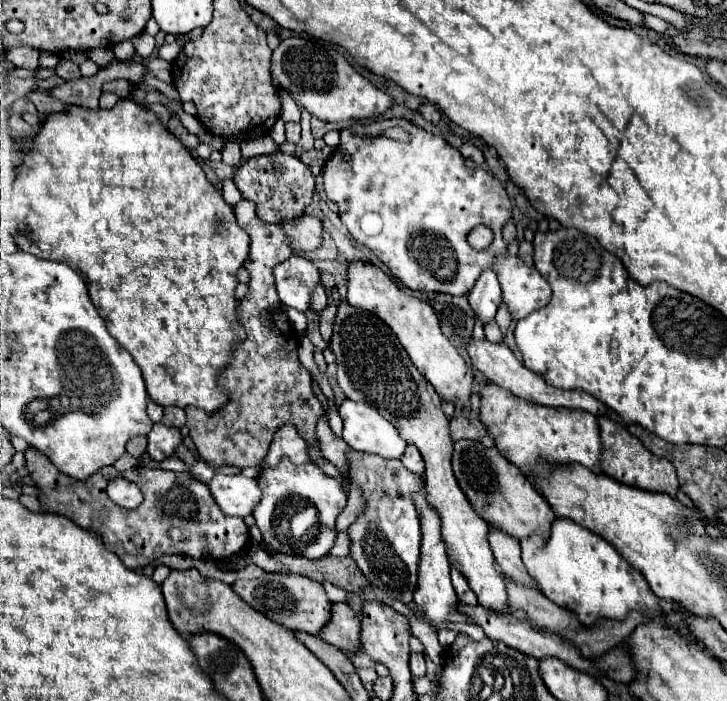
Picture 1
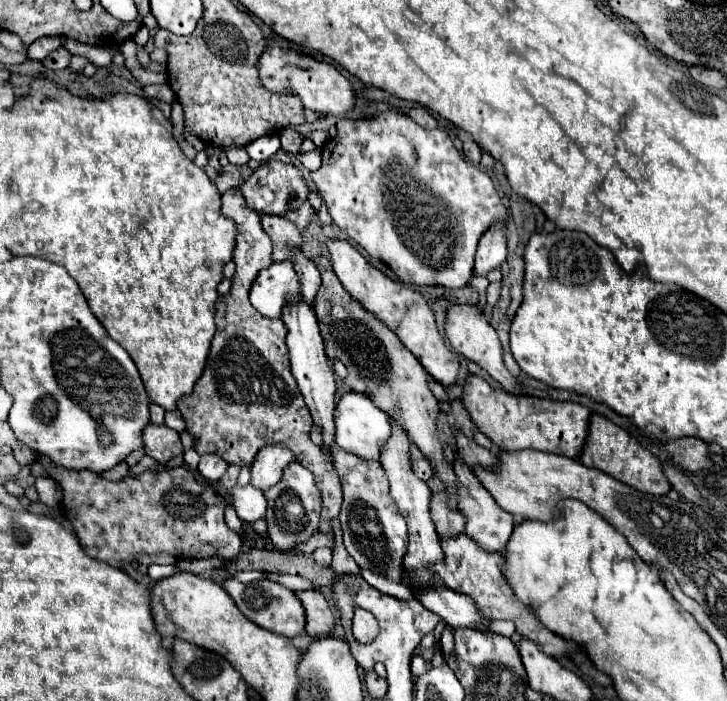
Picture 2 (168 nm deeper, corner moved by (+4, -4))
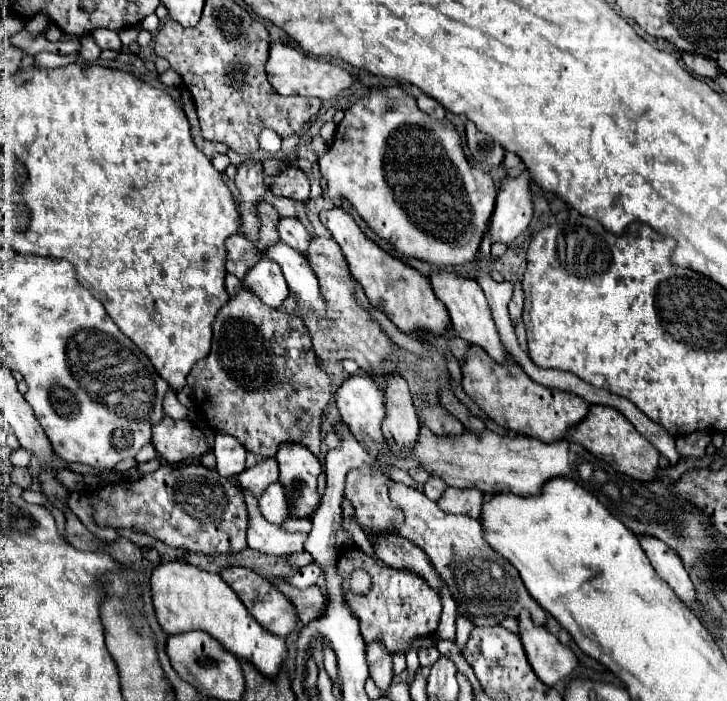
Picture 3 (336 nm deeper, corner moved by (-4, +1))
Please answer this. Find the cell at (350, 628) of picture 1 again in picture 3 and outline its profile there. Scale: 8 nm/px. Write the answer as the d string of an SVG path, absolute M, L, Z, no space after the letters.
M276 579L274 581L276 587L280 587L280 591L292 601L296 603L296 611L298 611L298 617L304 625L308 625L310 621L318 619L320 615L326 613L326 607L328 607L328 601L324 599L322 591L316 587L316 585L310 585L308 589L296 589L292 587L290 583L282 581L282 579Z

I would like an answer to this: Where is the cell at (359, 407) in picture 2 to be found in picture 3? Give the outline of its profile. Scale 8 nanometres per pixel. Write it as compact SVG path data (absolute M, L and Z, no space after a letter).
M352 375L348 381L342 383L342 387L336 391L336 405L340 409L342 421L350 427L350 431L354 433L354 437L360 441L360 445L364 447L364 451L370 457L380 457L378 449L370 449L368 441L376 445L384 443L384 435L382 435L382 421L386 417L386 407L384 407L384 395L380 393L380 389L376 389L376 385L372 385L372 379L368 375Z

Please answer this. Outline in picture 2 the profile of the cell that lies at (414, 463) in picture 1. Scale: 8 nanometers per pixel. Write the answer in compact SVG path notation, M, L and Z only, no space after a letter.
M412 446L412 470L414 474L420 478L420 480L430 480L432 478L432 468L430 468L430 462L424 458L424 454Z

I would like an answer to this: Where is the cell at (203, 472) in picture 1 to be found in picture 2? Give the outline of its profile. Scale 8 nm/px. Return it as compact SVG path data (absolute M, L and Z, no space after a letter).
M204 454L202 460L200 460L200 466L198 466L198 472L206 478L206 480L212 480L212 482L218 482L224 472L228 468L228 462L224 462L224 458L216 456L216 454Z

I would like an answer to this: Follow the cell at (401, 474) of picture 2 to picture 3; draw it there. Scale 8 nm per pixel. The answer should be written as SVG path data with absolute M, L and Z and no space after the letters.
M398 373L388 375L388 389L384 391L384 397L386 397L386 419L382 425L384 437L390 447L410 449L416 443L420 419L416 415L410 389Z

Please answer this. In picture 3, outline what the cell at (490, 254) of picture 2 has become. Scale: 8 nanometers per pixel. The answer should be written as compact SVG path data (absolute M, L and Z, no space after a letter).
M522 173L520 177L514 177L514 179L506 177L498 191L496 211L490 221L490 243L510 245L528 227L530 219L532 219L532 197L528 189L528 173Z

